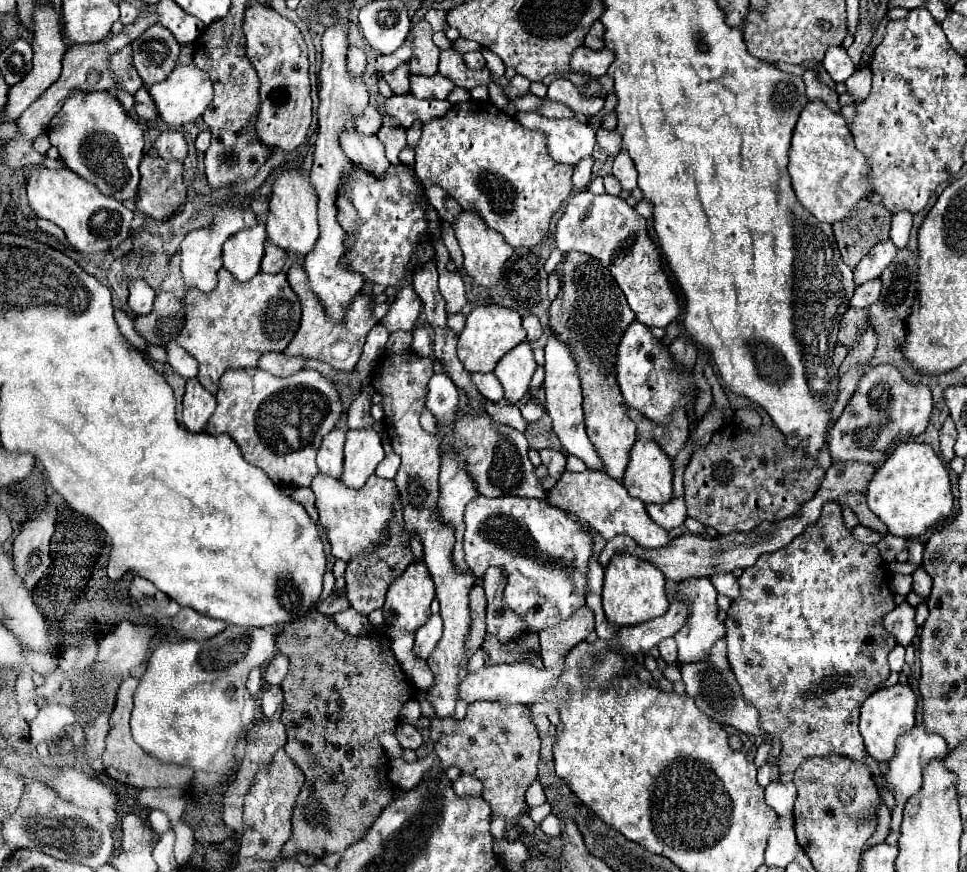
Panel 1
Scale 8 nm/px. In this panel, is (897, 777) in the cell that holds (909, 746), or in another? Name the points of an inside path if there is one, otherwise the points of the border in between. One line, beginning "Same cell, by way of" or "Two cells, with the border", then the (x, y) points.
Same cell, by way of (902, 762)

